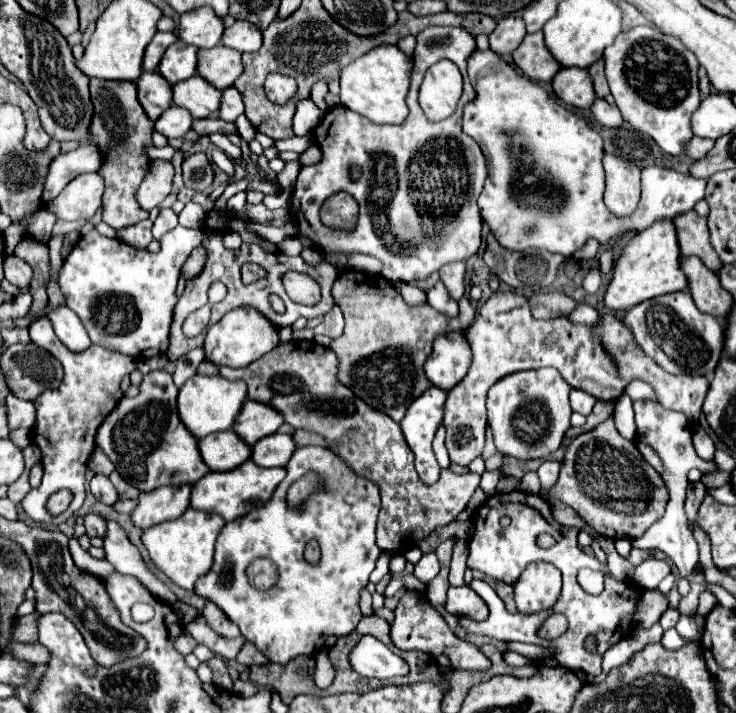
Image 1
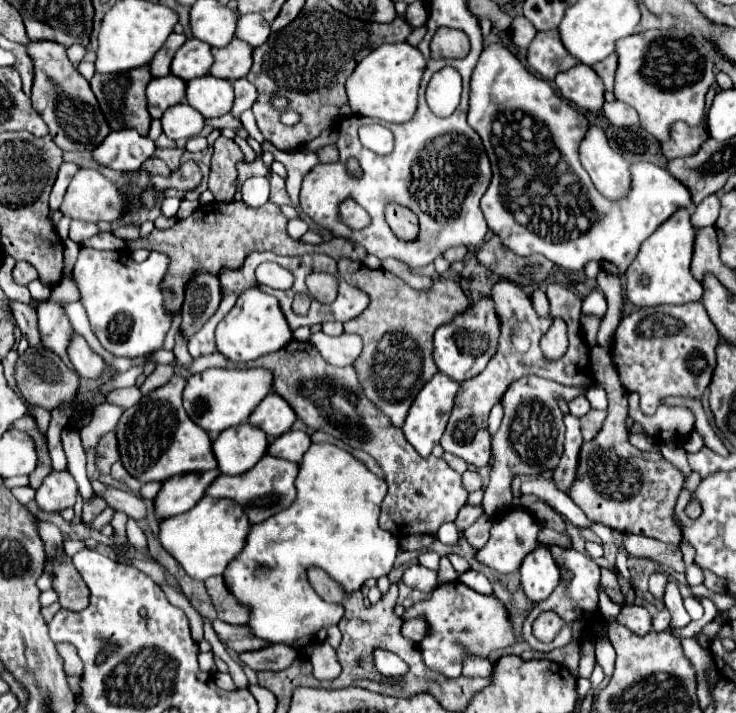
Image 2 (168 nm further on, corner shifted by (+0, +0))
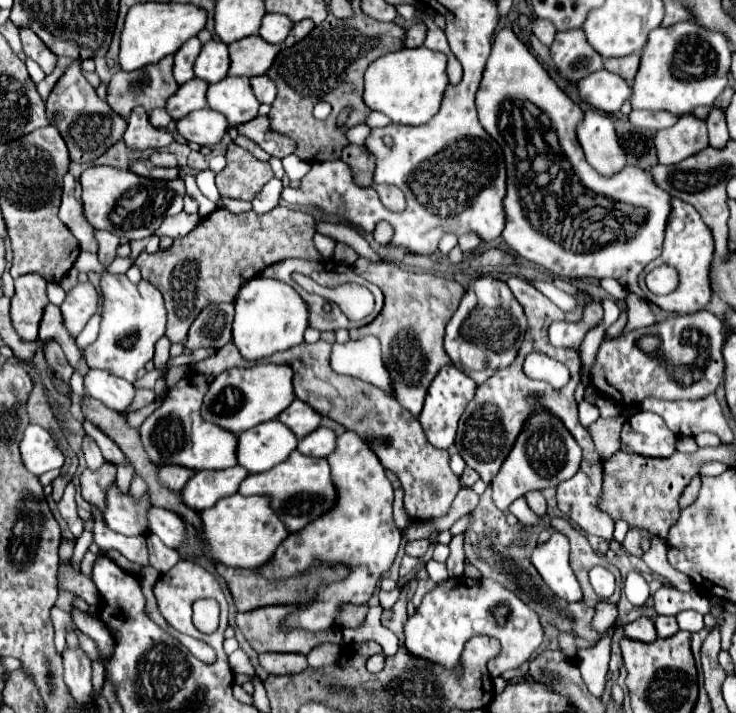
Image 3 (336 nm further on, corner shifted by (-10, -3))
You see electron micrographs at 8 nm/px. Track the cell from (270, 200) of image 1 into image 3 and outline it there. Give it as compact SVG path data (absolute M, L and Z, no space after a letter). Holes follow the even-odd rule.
M317 221L315 227L317 227L319 233L325 233L325 235L333 237L335 241L347 243L349 247L355 249L357 255L361 255L361 257L365 257L365 259L369 259L369 261L379 261L379 259L381 259L381 257L371 249L371 245L367 243L367 239L365 239L361 233L357 233L357 229L353 229L353 227L349 227L349 225Z

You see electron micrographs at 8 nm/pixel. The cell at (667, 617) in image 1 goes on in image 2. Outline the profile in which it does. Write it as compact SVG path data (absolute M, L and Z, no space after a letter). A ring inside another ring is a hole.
M659 610L659 612L653 616L653 630L661 632L661 630L669 628L669 620L671 620L669 612L667 612L667 610Z

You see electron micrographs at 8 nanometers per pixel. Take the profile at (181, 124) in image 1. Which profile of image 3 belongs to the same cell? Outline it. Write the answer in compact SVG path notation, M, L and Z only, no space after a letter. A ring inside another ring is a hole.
M199 109L191 111L191 115L185 115L177 121L177 135L181 135L187 143L197 145L215 145L227 131L229 123L227 119L211 109Z

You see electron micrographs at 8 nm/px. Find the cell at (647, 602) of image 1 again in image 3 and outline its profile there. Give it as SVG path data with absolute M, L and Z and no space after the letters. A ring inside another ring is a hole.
M639 617L637 621L631 621L623 627L623 633L631 639L637 639L637 641L645 641L645 643L651 643L657 639L657 631L653 627L653 621L649 617Z

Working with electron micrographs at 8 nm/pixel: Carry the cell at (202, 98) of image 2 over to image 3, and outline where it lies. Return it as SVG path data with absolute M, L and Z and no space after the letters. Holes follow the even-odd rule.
M225 77L223 81L209 85L207 105L213 111L223 113L231 125L251 121L259 109L247 77Z

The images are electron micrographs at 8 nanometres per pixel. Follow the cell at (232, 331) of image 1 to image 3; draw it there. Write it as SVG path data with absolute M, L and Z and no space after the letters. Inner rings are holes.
M257 277L247 281L235 299L233 343L247 361L265 359L299 345L307 325L307 305L287 283Z

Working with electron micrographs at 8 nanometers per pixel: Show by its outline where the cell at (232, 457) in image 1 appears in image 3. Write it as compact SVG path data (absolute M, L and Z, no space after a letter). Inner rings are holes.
M277 419L247 429L237 439L237 463L249 473L273 469L297 447L297 437Z

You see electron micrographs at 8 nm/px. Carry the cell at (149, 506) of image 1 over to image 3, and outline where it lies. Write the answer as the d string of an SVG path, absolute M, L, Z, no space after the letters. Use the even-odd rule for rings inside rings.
M239 465L223 471L197 471L183 487L181 499L187 507L203 511L213 507L217 499L237 493L239 483L247 477L247 471Z

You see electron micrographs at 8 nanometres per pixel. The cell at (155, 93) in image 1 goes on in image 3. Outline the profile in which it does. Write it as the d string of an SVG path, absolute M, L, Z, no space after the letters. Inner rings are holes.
M191 79L191 81L179 85L179 91L175 95L171 95L171 99L167 101L165 109L169 111L169 115L175 121L179 121L187 113L207 107L207 99L205 99L207 87L209 85L203 79Z

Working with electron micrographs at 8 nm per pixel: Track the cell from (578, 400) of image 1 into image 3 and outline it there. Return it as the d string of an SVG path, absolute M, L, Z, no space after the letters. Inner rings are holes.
M581 401L579 403L579 423L583 427L589 427L593 421L599 419L599 409L593 405L593 403L587 403L587 401Z

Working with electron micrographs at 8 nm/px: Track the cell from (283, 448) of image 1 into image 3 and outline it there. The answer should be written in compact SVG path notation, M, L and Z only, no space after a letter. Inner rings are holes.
M317 427L313 433L303 437L297 451L311 457L327 457L335 449L335 433L325 427Z

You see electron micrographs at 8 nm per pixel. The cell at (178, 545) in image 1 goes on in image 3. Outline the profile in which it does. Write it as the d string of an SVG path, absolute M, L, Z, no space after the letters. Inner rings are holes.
M239 493L221 499L209 509L199 513L201 527L197 529L197 539L201 543L203 557L213 565L229 565L235 569L255 569L265 563L275 547L289 535L287 527L269 507L265 497L241 497Z

